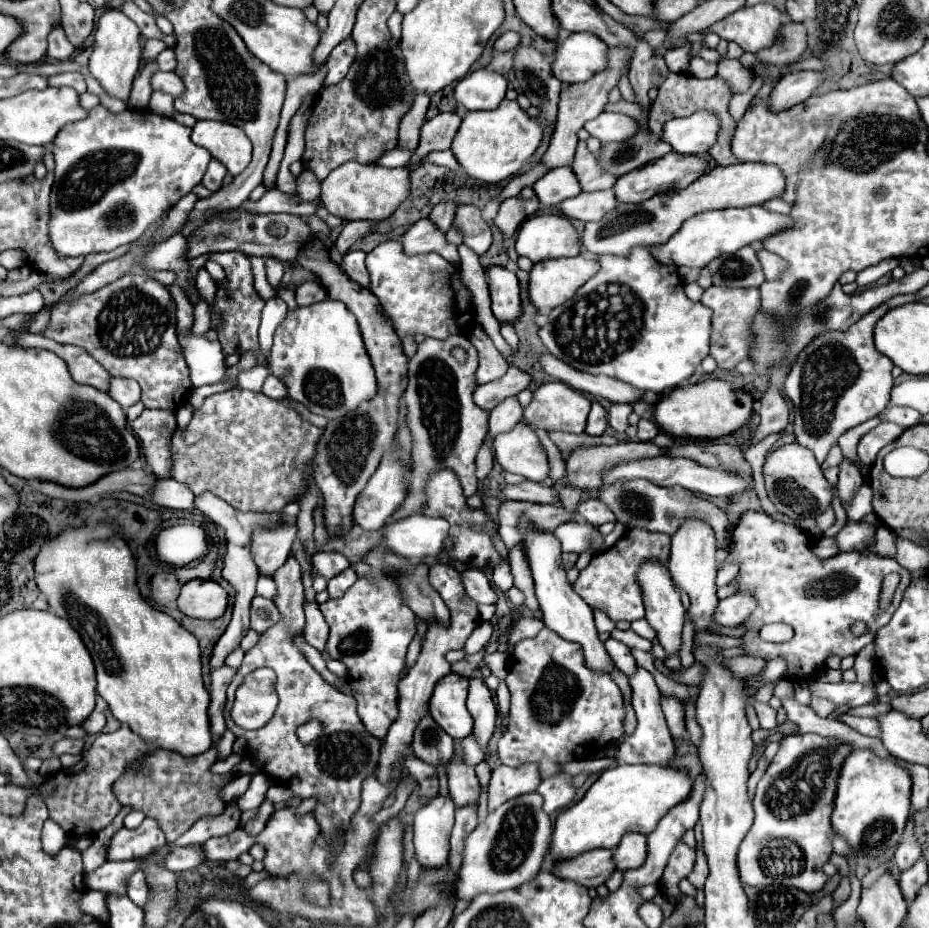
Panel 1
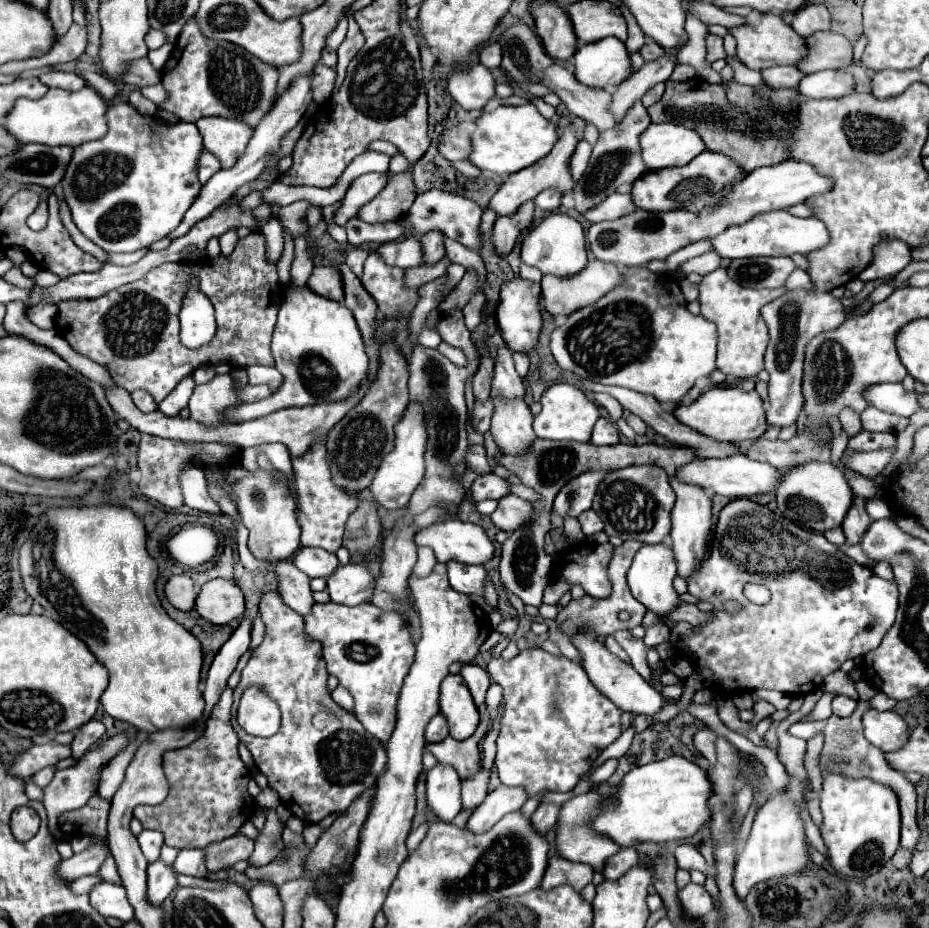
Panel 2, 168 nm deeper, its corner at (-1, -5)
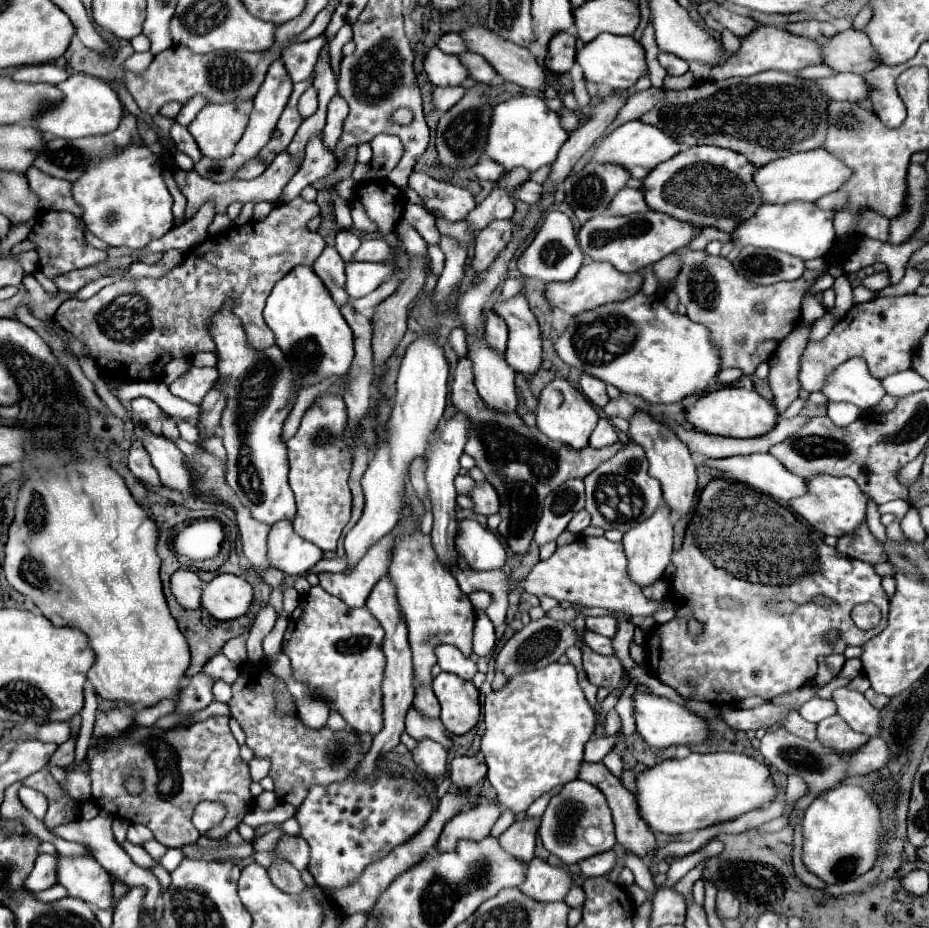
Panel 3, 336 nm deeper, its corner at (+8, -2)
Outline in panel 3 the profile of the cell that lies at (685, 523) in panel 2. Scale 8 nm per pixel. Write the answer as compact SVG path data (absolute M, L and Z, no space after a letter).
M637 411L631 427L629 427L631 439L641 445L647 453L649 459L649 475L659 479L661 489L663 489L663 501L671 509L673 519L681 519L687 513L691 513L697 505L697 471L695 471L695 461L685 447L685 443L677 441L677 435L671 429L665 429L665 425L657 425L649 413Z

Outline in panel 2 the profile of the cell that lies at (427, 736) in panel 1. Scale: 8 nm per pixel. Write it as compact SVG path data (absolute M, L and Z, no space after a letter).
M438 712L426 726L426 742L440 742L448 736L448 728L446 728L446 718Z

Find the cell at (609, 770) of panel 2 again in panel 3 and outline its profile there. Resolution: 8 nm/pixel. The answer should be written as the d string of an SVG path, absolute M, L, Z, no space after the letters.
M558 786L554 788L549 793L543 795L543 797L539 797L529 809L527 809L527 817L539 817L539 815L543 815L543 811L545 811L545 807L547 807L547 803L549 803L549 799L552 796L558 794L562 790L563 786Z

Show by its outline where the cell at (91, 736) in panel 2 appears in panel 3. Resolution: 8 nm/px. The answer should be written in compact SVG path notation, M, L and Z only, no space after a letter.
M69 739L57 747L57 751L51 755L49 763L57 765L57 767L67 767L73 763L73 759L75 759L75 739Z

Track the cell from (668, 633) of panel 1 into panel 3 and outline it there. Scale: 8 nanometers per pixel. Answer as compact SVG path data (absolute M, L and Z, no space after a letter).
M661 505L657 513L653 513L653 517L645 519L643 523L627 531L623 537L623 547L627 555L627 575L635 585L643 589L659 581L665 575L665 567L671 563L671 551L673 551L673 523L669 509Z

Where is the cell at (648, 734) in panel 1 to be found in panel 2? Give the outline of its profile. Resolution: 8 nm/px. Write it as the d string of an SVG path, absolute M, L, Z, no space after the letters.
M626 630L616 632L614 638L616 638L616 642L628 652L630 664L634 666L634 670L636 670L644 680L650 682L652 670L650 670L650 666L648 666L648 662L646 662L646 646L644 646L644 642L638 640L638 638L634 638L634 636L632 636L630 632L626 632Z

